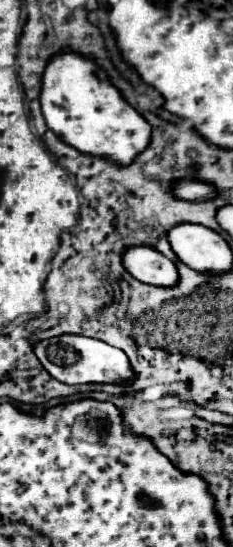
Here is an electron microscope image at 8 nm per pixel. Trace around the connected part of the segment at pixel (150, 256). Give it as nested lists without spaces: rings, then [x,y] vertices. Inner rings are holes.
[[[151,247],[127,249],[123,265],[137,281],[153,287],[175,287],[179,281],[175,263]]]

